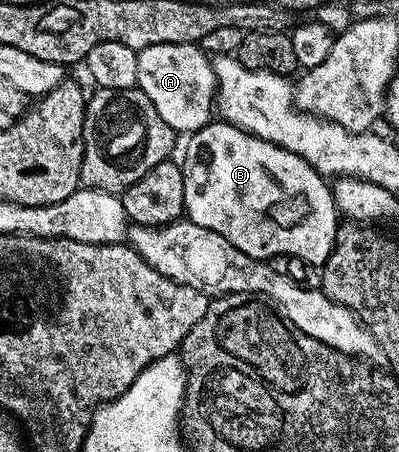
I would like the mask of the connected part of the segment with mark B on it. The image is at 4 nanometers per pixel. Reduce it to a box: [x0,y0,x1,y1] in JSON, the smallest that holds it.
[180,120,339,268]

